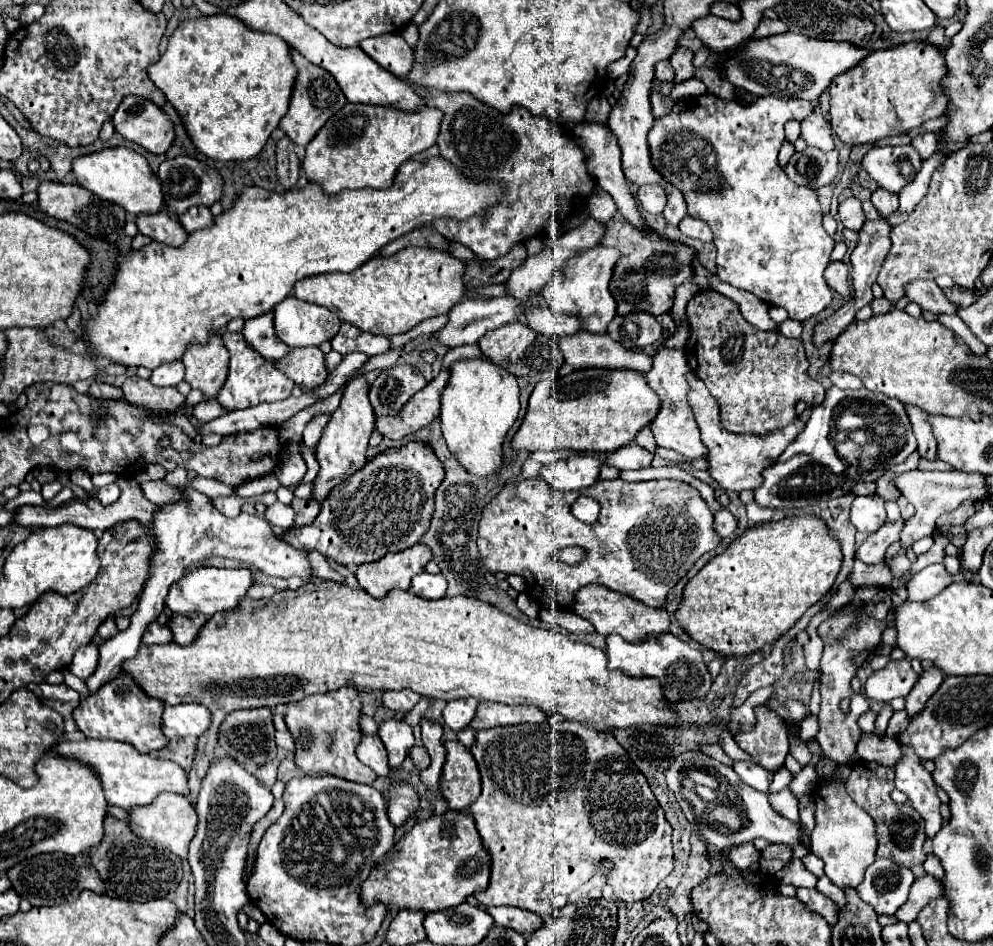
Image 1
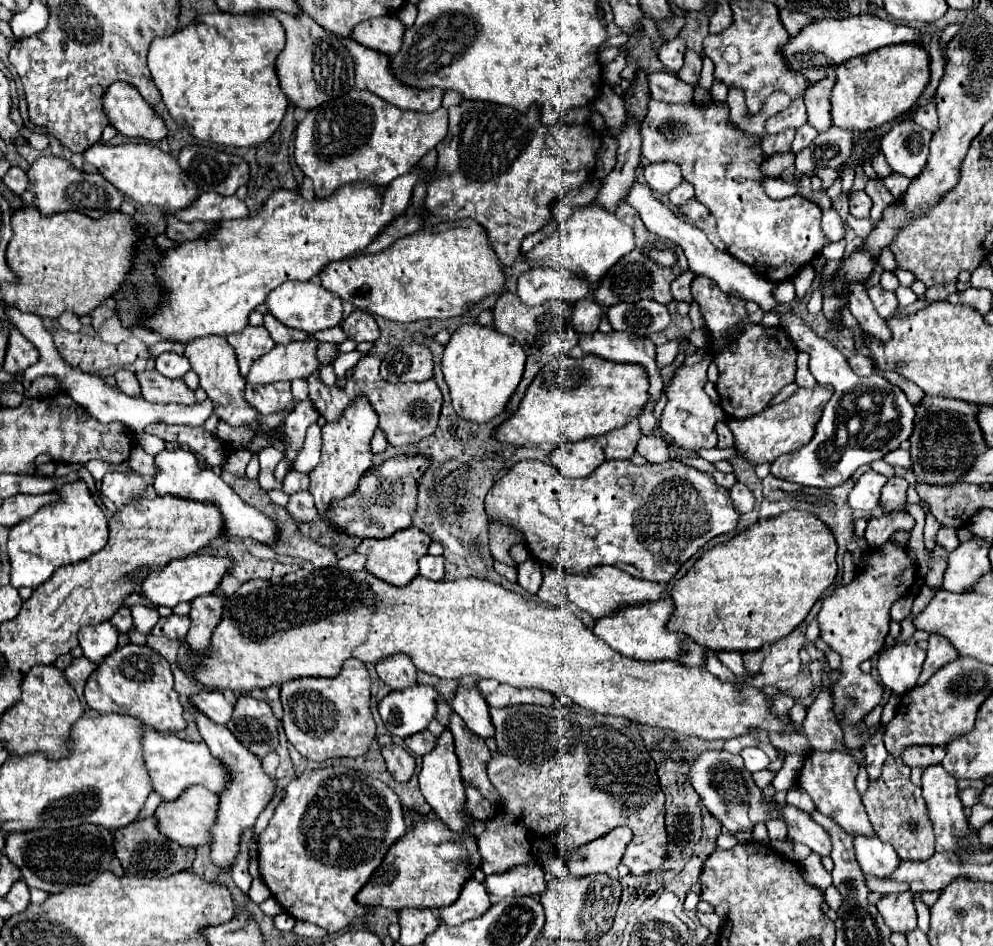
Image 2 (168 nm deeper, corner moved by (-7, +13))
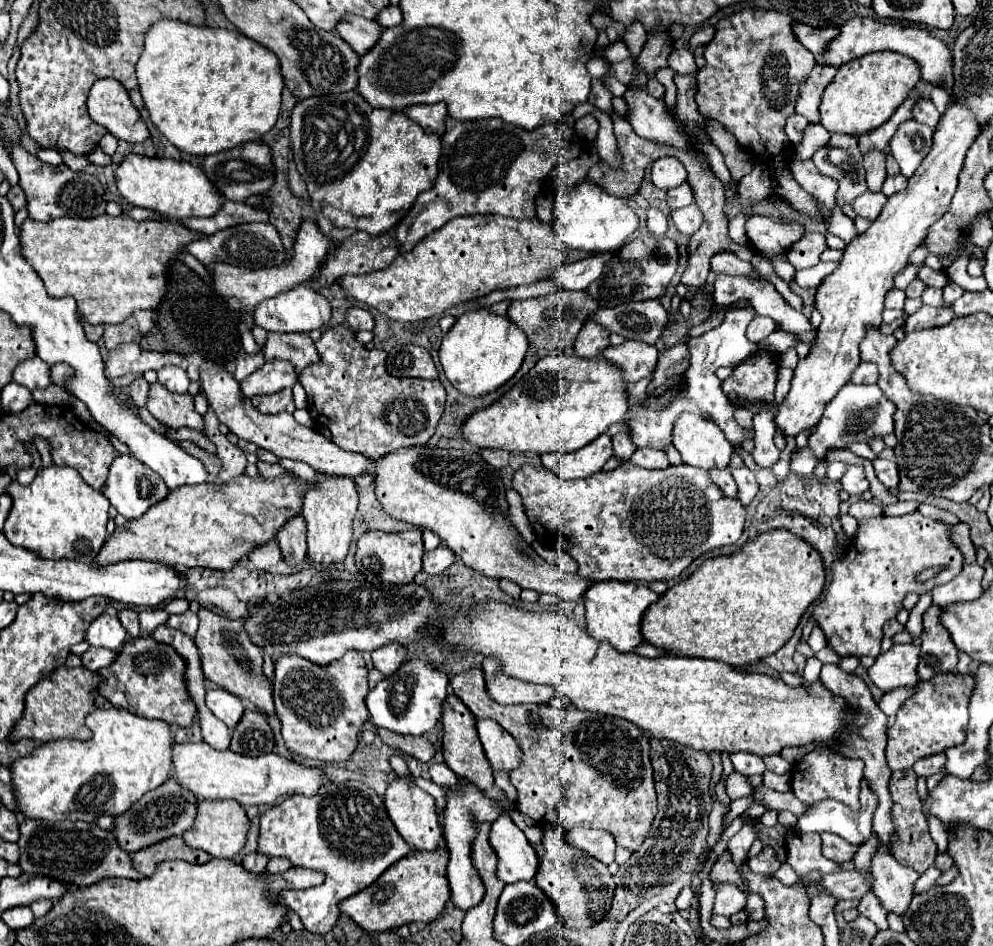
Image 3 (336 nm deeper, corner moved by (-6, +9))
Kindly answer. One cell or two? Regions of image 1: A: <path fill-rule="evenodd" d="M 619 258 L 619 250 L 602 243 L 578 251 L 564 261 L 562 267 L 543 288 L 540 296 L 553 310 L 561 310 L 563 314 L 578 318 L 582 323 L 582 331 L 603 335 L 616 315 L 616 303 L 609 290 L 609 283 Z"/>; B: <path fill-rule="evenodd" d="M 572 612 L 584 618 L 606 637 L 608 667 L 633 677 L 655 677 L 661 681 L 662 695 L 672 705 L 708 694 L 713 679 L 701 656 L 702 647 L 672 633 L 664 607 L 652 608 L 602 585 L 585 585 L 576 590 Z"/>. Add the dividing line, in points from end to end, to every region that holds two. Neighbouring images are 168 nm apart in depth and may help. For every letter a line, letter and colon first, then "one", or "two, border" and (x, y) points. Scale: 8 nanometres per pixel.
A: one
B: two, border (670, 631), (651, 634), (637, 642), (627, 641), (617, 633), (609, 634), (606, 637)

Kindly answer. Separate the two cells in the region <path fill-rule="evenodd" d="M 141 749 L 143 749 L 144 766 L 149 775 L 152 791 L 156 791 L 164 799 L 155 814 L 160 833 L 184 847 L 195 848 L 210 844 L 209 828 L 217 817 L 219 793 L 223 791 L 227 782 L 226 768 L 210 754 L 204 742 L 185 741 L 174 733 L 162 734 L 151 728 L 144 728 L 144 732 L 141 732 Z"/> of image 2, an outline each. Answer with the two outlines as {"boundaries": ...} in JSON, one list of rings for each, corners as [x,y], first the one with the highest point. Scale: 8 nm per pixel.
{"boundaries":[[[[144,728],[144,732],[141,732],[141,749],[152,791],[156,791],[164,801],[174,801],[191,785],[203,785],[217,794],[223,791],[227,782],[226,768],[210,754],[204,742],[185,741],[174,733],[162,734],[151,728]]],[[[191,785],[174,801],[163,801],[156,809],[157,828],[160,833],[184,847],[199,847],[211,842],[209,828],[217,817],[219,794],[204,788],[203,785]]]]}

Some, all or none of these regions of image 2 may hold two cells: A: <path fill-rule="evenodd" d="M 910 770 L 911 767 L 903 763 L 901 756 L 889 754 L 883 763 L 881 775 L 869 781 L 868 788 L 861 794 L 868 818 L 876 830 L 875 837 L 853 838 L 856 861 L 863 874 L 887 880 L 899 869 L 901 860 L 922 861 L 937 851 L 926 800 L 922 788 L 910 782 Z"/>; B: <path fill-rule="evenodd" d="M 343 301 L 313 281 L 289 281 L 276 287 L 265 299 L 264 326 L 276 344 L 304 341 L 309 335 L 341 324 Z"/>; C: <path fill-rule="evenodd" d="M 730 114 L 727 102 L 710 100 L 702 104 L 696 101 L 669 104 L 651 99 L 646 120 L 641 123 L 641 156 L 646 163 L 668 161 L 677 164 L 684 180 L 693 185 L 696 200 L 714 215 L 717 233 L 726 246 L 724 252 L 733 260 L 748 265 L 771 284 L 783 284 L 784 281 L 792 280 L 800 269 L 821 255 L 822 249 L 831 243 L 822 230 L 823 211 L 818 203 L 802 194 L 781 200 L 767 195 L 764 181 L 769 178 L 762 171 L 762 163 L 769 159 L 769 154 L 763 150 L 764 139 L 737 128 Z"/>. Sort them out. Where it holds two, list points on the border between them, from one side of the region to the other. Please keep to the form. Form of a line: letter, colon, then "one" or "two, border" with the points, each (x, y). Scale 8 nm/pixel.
A: two, border (876, 836), (886, 841), (901, 859)
B: two, border (265, 311), (268, 311), (287, 326), (302, 330), (308, 335)
C: one

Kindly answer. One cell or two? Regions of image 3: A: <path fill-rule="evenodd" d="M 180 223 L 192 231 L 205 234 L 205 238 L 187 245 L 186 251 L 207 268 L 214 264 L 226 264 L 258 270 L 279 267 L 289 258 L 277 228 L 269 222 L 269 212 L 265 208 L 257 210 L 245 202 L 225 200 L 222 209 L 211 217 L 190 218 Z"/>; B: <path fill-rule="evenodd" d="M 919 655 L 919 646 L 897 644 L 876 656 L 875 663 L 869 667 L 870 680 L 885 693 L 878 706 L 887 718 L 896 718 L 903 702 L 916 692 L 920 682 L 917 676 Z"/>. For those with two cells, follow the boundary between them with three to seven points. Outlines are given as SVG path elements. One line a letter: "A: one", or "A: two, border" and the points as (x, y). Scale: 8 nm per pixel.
A: two, border (268, 222), (254, 221), (235, 224), (206, 236)
B: two, border (915, 686), (895, 687), (884, 692)

